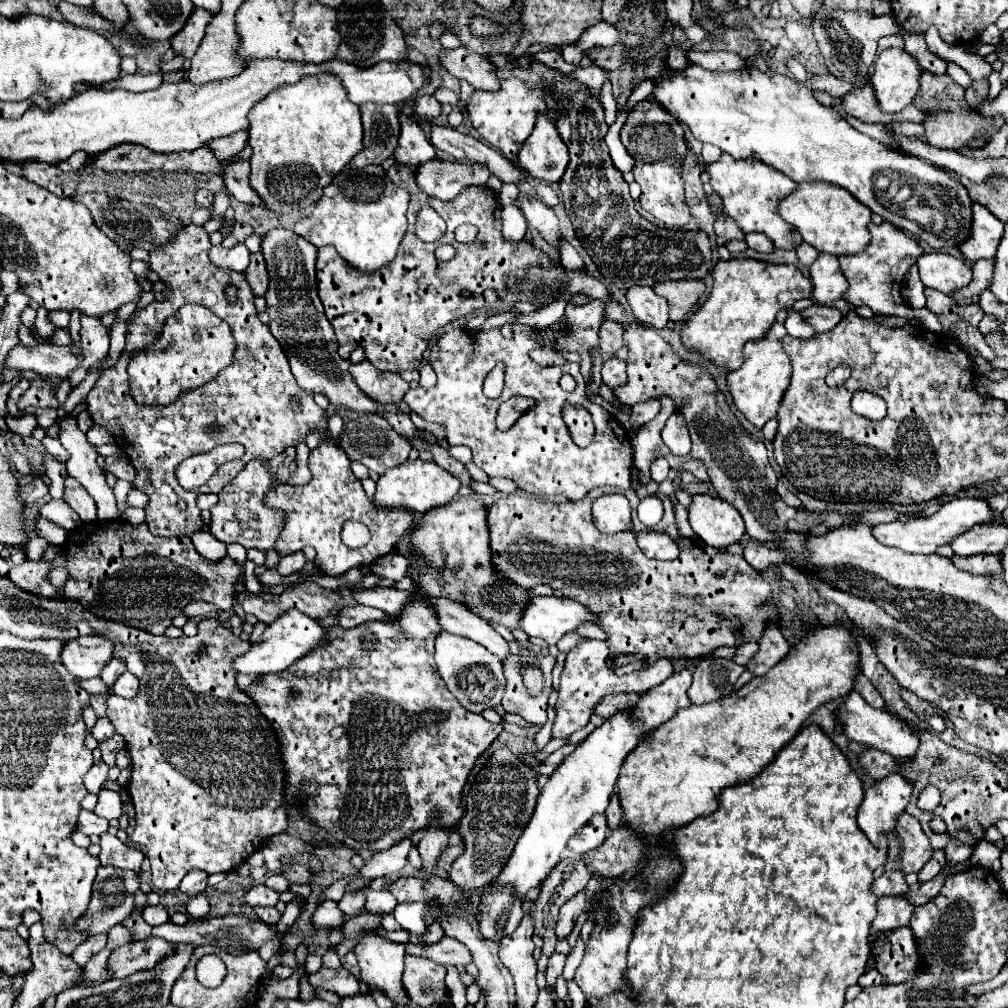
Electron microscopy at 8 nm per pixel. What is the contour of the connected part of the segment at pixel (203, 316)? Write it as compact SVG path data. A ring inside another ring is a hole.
M185 304L179 312L167 318L161 336L149 346L129 356L129 386L131 396L139 404L167 406L179 398L183 390L199 388L213 380L227 364L231 364L235 352L235 340L229 326L219 320L209 308L197 304Z

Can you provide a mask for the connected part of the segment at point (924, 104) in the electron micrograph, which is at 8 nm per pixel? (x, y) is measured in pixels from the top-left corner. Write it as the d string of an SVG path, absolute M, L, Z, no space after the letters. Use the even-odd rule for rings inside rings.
M921 70L921 78L919 78L919 92L915 96L915 106L925 114L925 120L923 120L923 128L925 128L925 138L929 144L937 146L937 148L961 148L961 146L967 146L969 140L973 138L979 138L979 134L983 134L983 130L991 136L993 130L997 126L993 126L993 120L979 120L975 114L971 114L971 108L967 106L963 94L965 90L955 84L949 74L943 74L943 76L935 76L933 80L933 74L927 72L927 70Z

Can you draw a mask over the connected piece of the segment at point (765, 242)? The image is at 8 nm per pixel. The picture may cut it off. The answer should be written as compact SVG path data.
M761 232L747 234L747 236L745 236L745 242L749 244L749 248L753 248L753 250L757 250L757 252L763 252L763 254L771 254L771 252L775 250L773 242L771 242L765 234L761 234Z

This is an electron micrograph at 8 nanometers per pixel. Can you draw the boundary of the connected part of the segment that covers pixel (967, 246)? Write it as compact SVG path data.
M973 204L971 210L971 234L957 246L957 250L961 250L969 262L975 262L979 258L993 258L1003 236L1003 222L991 216L991 212L987 212L987 208L981 204Z

